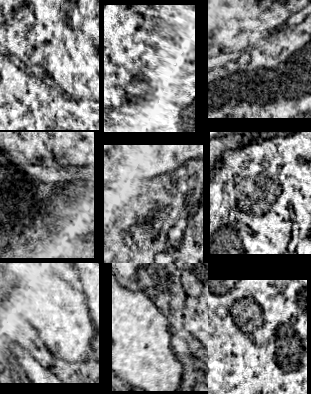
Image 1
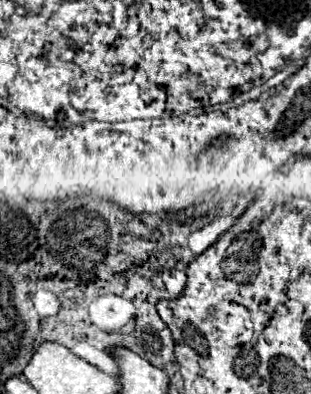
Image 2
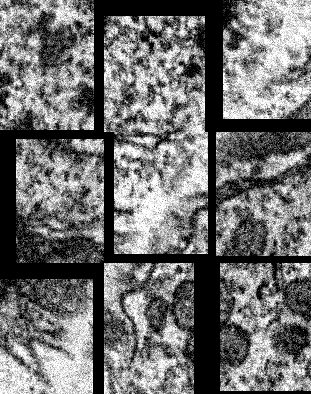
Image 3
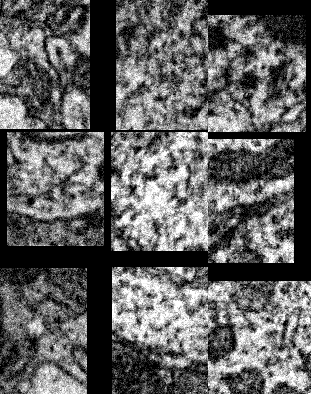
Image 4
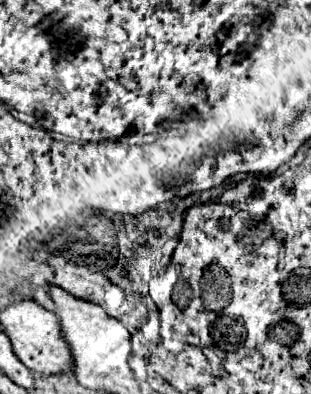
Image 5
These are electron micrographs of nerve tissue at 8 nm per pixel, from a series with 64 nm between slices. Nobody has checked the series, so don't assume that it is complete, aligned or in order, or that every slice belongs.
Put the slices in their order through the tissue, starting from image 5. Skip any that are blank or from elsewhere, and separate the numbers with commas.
5, 3, 1, 4, 2

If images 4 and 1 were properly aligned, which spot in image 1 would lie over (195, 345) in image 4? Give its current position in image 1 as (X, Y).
(73, 157)

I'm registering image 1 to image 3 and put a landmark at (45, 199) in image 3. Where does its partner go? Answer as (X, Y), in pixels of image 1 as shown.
(41, 138)

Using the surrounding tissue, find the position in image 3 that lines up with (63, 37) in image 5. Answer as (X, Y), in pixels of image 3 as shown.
(54, 40)

